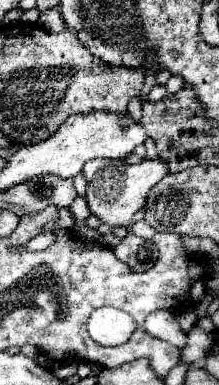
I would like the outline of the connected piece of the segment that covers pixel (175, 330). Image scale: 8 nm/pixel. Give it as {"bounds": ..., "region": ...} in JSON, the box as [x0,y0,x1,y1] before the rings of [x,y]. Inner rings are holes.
{"bounds":[144,310,186,348],"region":[[[158,310],[158,312],[150,314],[144,322],[144,328],[148,334],[168,340],[170,344],[174,344],[178,348],[186,346],[186,332],[178,324],[178,314],[170,312],[170,310]]]}

